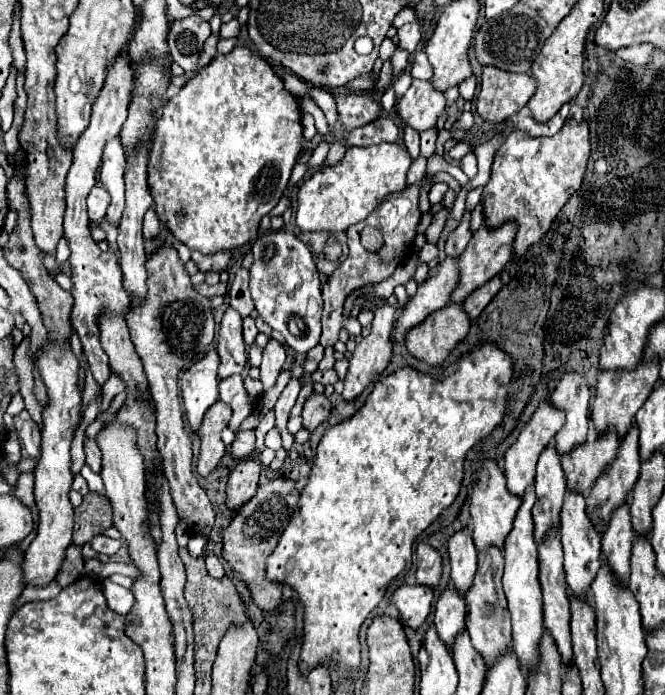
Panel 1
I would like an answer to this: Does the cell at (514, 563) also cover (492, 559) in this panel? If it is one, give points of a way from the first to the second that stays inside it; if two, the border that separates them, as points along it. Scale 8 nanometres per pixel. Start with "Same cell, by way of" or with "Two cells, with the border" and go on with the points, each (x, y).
Two cells, with the border (502, 549), (504, 556), (504, 572), (502, 577), (502, 587), (508, 602), (508, 609), (511, 615), (512, 643)

